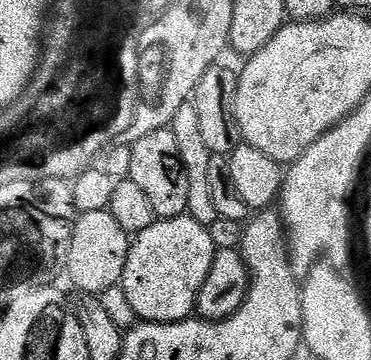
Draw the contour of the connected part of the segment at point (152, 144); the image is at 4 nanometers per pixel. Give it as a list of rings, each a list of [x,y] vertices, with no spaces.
[[[171,126],[146,133],[137,143],[131,144],[128,155],[127,178],[139,185],[150,200],[157,219],[173,219],[188,211],[190,181],[186,165],[182,161],[182,149],[178,149],[178,137],[174,137]]]

